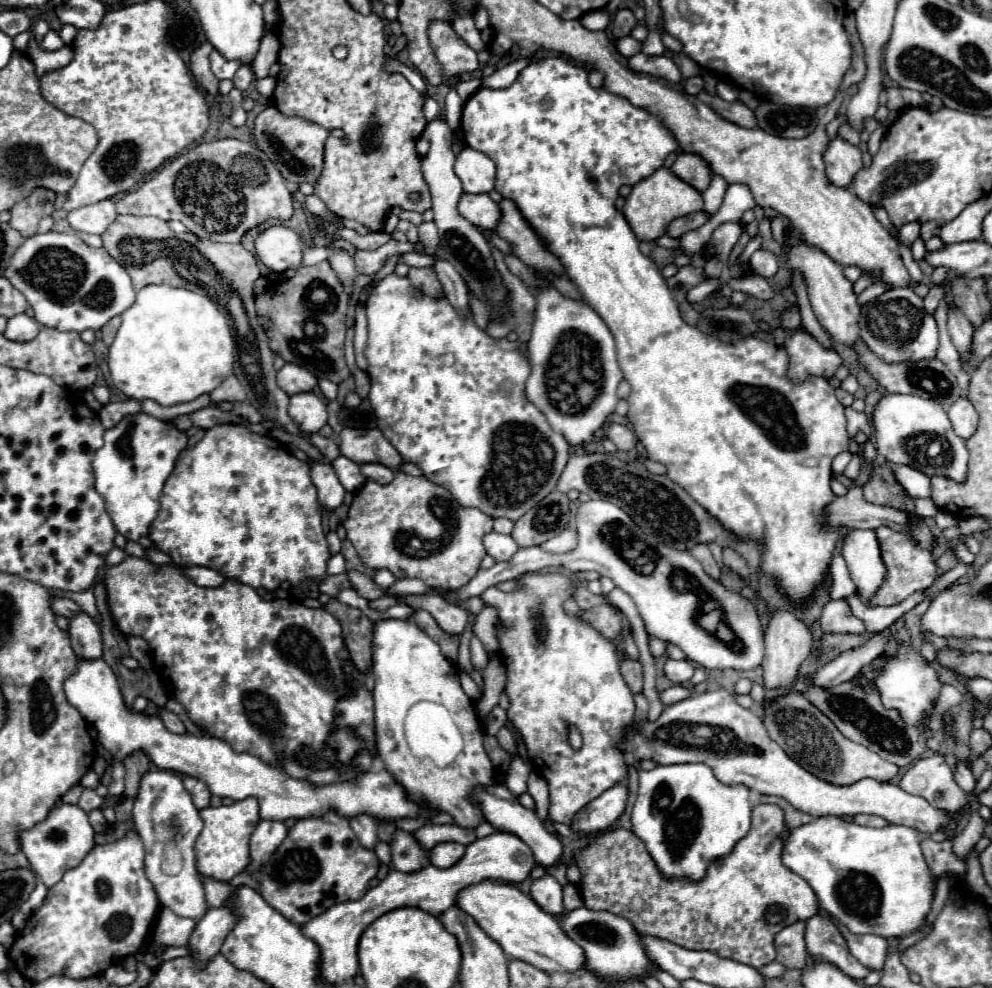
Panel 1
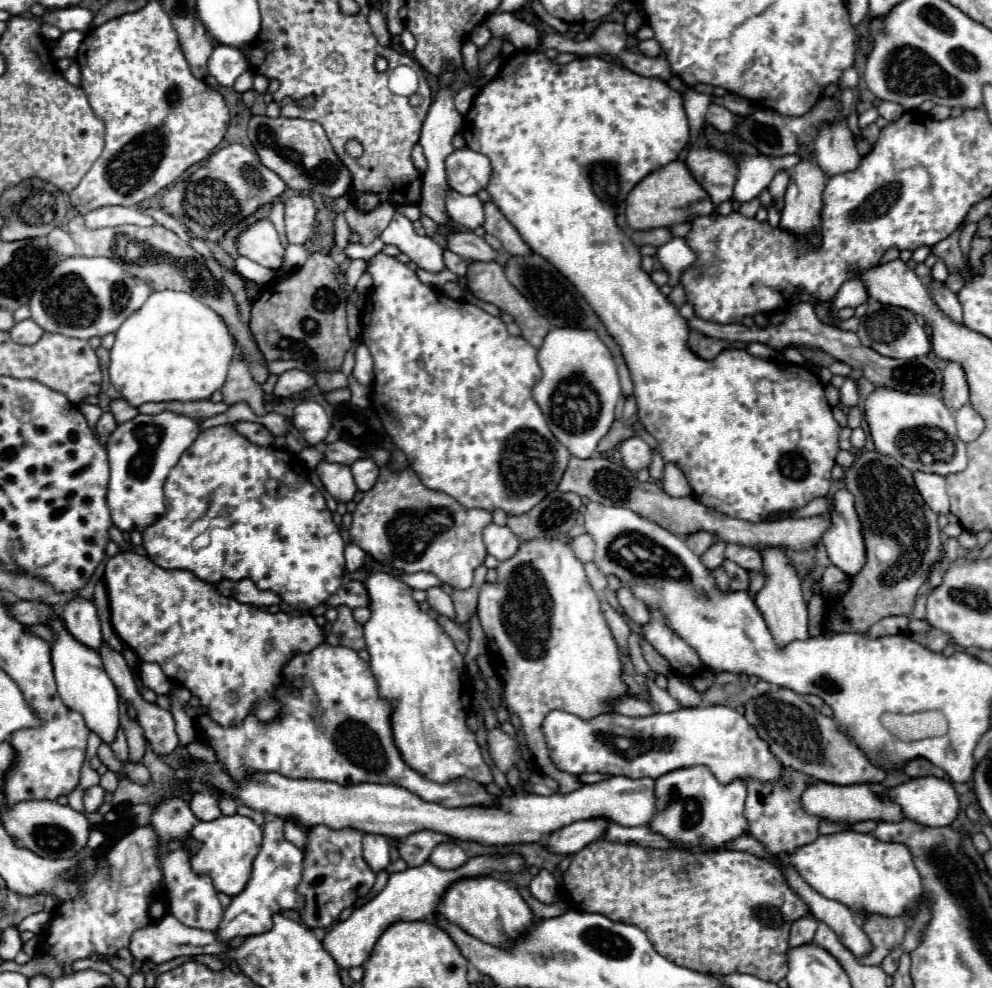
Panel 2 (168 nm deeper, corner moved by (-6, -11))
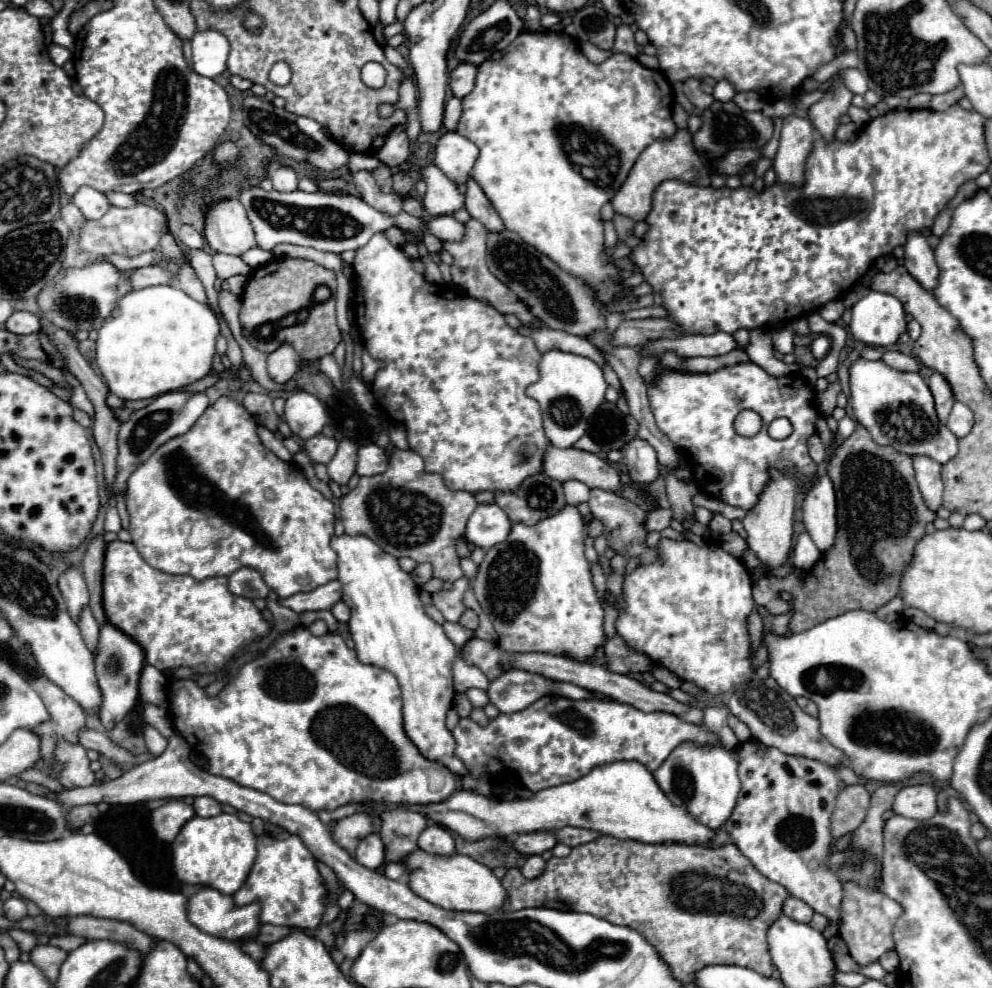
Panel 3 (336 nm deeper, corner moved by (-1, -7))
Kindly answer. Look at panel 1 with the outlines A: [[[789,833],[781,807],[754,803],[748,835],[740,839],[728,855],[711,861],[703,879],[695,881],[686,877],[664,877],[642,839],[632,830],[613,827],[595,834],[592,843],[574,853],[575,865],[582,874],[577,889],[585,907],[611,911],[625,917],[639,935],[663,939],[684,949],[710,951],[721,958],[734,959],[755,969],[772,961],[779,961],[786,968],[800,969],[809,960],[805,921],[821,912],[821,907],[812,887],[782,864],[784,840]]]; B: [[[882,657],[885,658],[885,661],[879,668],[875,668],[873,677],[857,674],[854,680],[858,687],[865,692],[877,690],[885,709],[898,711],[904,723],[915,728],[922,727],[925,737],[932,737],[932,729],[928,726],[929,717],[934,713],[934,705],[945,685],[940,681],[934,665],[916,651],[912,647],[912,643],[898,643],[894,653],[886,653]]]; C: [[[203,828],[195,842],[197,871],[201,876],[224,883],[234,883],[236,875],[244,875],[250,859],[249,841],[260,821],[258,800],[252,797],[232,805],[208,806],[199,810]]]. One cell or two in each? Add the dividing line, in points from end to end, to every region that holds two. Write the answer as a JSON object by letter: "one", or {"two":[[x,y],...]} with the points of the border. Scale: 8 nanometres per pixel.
{"A":{"two":[[804,922],[796,920],[785,926],[774,937],[775,960]]},"B":"one","C":"one"}

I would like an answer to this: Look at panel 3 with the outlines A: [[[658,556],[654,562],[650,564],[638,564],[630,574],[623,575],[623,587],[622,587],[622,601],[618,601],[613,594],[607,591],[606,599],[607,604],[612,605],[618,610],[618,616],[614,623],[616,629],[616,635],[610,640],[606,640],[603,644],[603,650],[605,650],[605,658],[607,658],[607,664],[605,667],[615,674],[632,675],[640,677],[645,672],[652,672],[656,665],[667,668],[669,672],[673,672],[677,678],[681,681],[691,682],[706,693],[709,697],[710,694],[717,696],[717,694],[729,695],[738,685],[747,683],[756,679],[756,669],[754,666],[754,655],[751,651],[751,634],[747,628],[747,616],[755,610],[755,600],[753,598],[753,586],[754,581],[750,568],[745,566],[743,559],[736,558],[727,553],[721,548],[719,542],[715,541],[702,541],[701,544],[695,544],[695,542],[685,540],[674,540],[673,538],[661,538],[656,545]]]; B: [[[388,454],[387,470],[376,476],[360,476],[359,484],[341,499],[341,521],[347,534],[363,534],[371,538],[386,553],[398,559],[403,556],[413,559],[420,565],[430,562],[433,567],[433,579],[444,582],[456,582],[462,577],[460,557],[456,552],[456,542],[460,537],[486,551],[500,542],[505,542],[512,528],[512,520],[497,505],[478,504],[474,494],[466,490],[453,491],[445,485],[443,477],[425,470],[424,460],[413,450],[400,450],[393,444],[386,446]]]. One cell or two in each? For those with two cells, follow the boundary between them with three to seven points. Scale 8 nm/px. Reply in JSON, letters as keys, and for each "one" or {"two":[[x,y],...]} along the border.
{"A":{"two":[[616,635],[632,649],[646,655],[655,665]]},"B":{"two":[[478,504],[466,519],[464,536]]}}

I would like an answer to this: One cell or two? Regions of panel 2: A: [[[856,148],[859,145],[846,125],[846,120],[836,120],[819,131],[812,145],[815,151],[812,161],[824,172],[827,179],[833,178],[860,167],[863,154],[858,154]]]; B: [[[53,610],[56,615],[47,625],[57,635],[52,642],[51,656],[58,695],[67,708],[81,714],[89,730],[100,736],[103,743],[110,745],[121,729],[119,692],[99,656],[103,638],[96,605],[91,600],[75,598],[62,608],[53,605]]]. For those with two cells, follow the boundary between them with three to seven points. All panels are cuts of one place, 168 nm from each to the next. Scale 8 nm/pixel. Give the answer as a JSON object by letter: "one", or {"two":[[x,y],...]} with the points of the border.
{"A":"one","B":{"two":[[62,608],[60,618],[65,629],[75,639],[98,653]]}}

